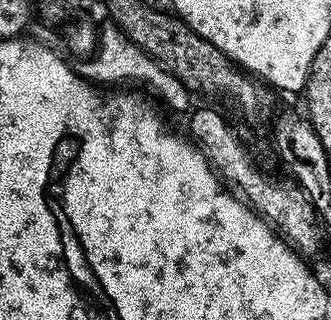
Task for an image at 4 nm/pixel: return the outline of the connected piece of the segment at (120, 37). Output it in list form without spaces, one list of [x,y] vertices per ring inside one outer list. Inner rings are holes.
[[[110,20],[101,23],[98,35],[96,51],[87,58],[77,59],[74,67],[79,76],[87,79],[92,84],[108,84],[102,86],[114,86],[116,82],[140,82],[160,96],[176,112],[191,113],[195,109],[193,93],[172,73],[166,72],[156,60],[150,58],[136,44],[131,44],[116,24]],[[194,101],[194,103],[192,102]]]

